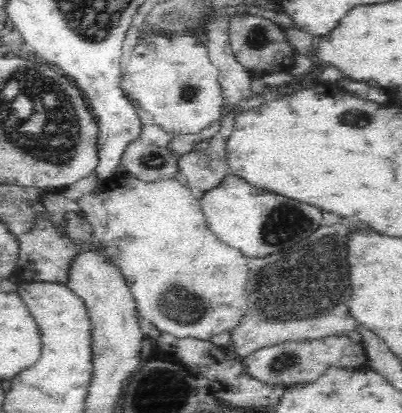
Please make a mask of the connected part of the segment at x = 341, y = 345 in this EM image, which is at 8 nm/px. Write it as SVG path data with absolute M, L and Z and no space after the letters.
M346 333L317 339L287 340L265 346L241 359L248 373L258 381L287 385L308 384L325 376L331 368L361 369L369 366L367 350L362 343L353 341Z

